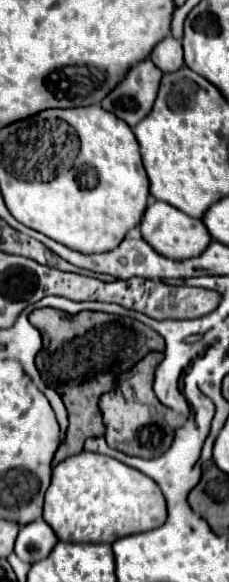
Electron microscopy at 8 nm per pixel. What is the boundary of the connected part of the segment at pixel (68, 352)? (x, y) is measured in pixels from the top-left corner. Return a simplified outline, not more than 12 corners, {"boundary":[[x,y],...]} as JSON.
{"boundary":[[40,308],[36,368],[68,430],[52,460],[104,436],[100,396],[164,338],[138,320]]}

